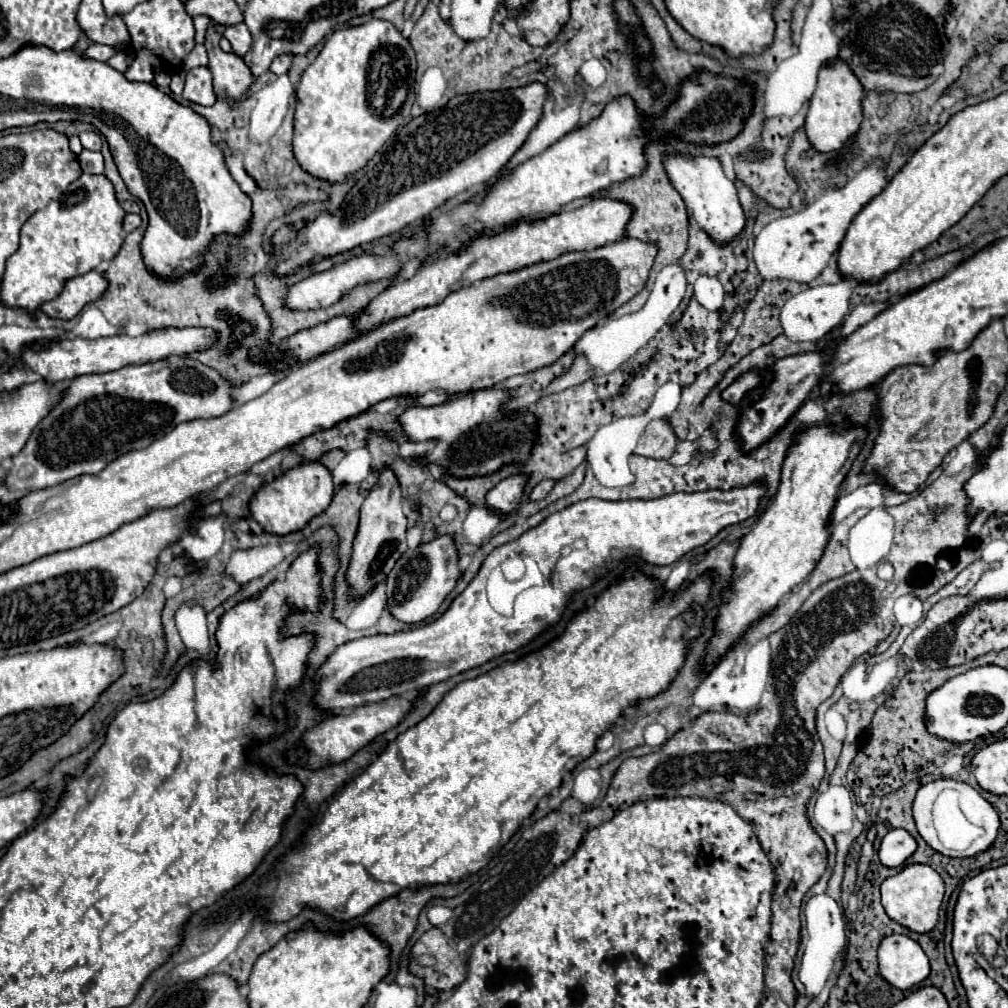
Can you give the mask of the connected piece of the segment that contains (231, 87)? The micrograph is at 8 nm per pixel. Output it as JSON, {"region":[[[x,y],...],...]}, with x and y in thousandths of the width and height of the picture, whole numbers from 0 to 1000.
{"region":[[[208,25],[204,31],[202,47],[208,59],[206,68],[212,76],[212,90],[214,94],[224,94],[230,100],[238,100],[244,96],[244,90],[250,84],[252,76],[236,55],[222,53],[218,49],[218,37],[220,35],[214,31],[214,27]]]}

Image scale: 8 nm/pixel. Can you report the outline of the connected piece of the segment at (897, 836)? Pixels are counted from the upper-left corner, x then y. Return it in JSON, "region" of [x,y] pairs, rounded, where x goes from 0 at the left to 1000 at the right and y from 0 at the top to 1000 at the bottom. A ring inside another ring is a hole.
{"region":[[[885,822],[879,826],[879,830],[873,836],[873,854],[879,860],[893,860],[907,844],[909,844],[909,832],[895,822]]]}

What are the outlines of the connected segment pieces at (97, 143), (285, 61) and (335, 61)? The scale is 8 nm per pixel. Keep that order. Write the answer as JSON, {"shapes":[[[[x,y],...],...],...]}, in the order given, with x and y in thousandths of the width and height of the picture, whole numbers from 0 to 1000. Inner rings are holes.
{"shapes":[[[[93,130],[79,132],[79,140],[81,140],[81,146],[87,148],[87,150],[99,150],[99,148],[101,148],[101,138],[99,138],[99,134],[93,132]]],[[[276,55],[276,57],[270,61],[268,70],[274,72],[274,74],[282,74],[282,72],[286,72],[288,63],[290,63],[290,57],[288,57],[288,55]]],[[[367,19],[361,25],[331,31],[323,39],[312,63],[308,63],[300,72],[294,88],[296,100],[292,112],[292,154],[300,168],[327,182],[339,182],[347,172],[357,170],[377,150],[383,138],[389,138],[395,126],[403,122],[411,102],[411,76],[411,49],[387,21]]]]}

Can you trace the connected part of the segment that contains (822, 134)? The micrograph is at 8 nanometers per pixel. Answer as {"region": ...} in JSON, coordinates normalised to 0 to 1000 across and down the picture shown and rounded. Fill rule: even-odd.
{"region":[[[827,59],[825,63],[815,64],[812,72],[812,86],[804,98],[804,108],[798,122],[802,140],[810,152],[823,152],[835,148],[841,138],[851,130],[855,122],[855,94],[857,88],[853,80],[837,61]]]}

